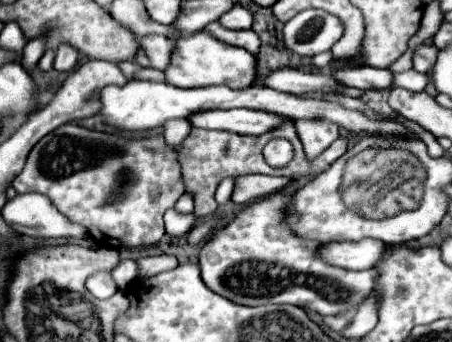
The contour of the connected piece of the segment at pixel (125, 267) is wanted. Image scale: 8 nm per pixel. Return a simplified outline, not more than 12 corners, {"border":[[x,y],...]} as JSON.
{"border":[[122,261],[112,269],[118,289],[130,287],[138,271],[136,261]]}

